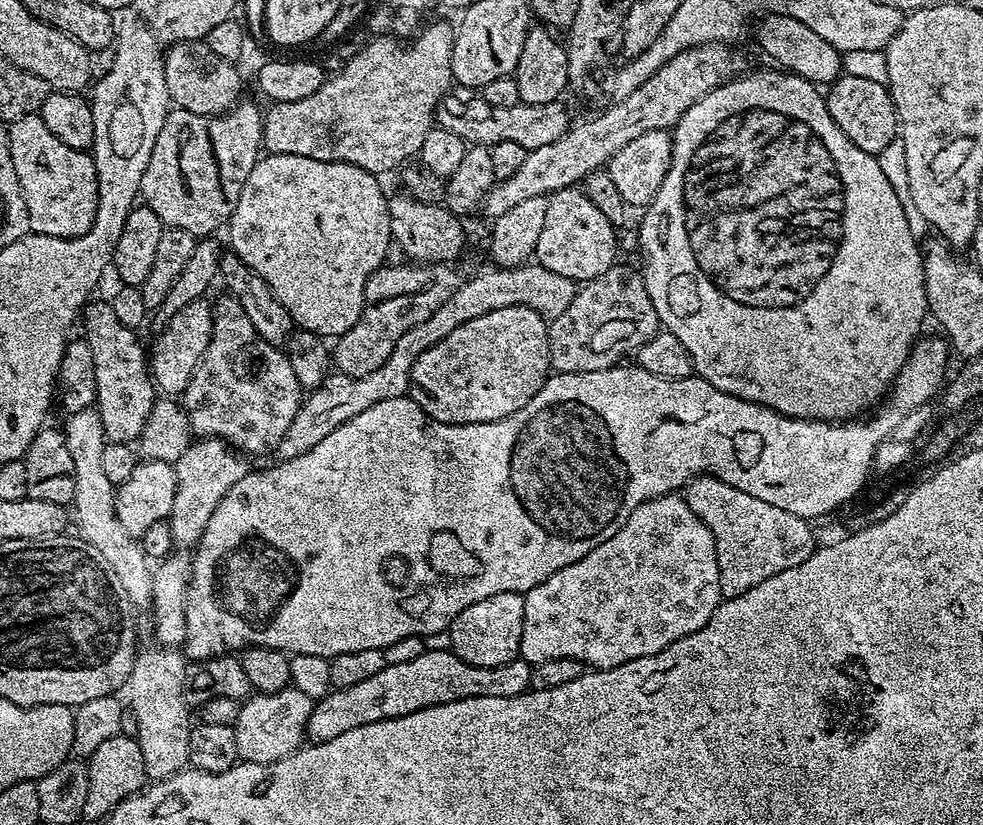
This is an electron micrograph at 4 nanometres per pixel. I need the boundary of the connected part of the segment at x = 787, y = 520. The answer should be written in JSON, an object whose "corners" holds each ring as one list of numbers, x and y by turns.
{"corners":[[693,476,684,485,682,495,690,510,706,522,706,530,714,534,720,594,725,600,746,594,746,590,758,586,758,582,766,582,766,578,774,578,774,574,782,574,782,570,806,562,818,547,809,521,790,514,790,510,770,506,770,502,762,502,762,498,754,498,746,494,746,490,738,490,738,486,730,486,730,482,722,482,716,476]]}

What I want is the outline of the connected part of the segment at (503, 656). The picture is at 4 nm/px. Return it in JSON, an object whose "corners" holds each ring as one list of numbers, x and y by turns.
{"corners":[[519,592,494,594,494,598,482,598,482,602,474,602,474,606,466,606,458,618,448,627,446,639,449,640,450,650,462,662,470,662,470,666,506,666,506,662,517,659,522,646,522,618,524,617,524,598]]}

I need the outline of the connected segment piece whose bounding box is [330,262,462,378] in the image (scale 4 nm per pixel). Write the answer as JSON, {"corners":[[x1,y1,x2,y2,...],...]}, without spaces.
{"corners":[[403,263,382,266,366,282,364,313,346,334,338,337,336,348,334,344,330,352,331,363,339,375,362,378,362,374,378,370,378,366,390,358,390,350,394,350,398,338,402,338,406,330,418,326,418,322,426,322,462,283,462,276,452,269,455,267,451,263]]}

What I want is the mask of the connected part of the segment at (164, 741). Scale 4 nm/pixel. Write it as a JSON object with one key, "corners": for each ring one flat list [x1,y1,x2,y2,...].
{"corners":[[156,646,160,648,148,648,137,651,136,661,128,675,128,681,123,686,126,696,126,708,134,721,134,735,138,746,142,746,142,762,146,766,148,780,155,782,165,780,167,776,173,776,175,772,183,772,189,767,188,755,190,754,190,734,193,725,188,724,188,711,190,705,186,699,186,685,184,682,184,670,186,660,179,651,172,646]]}

